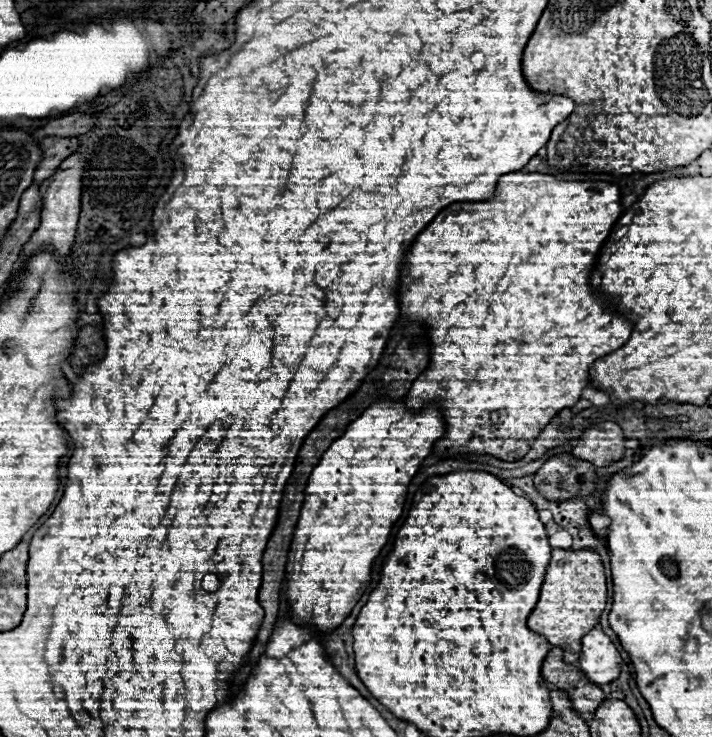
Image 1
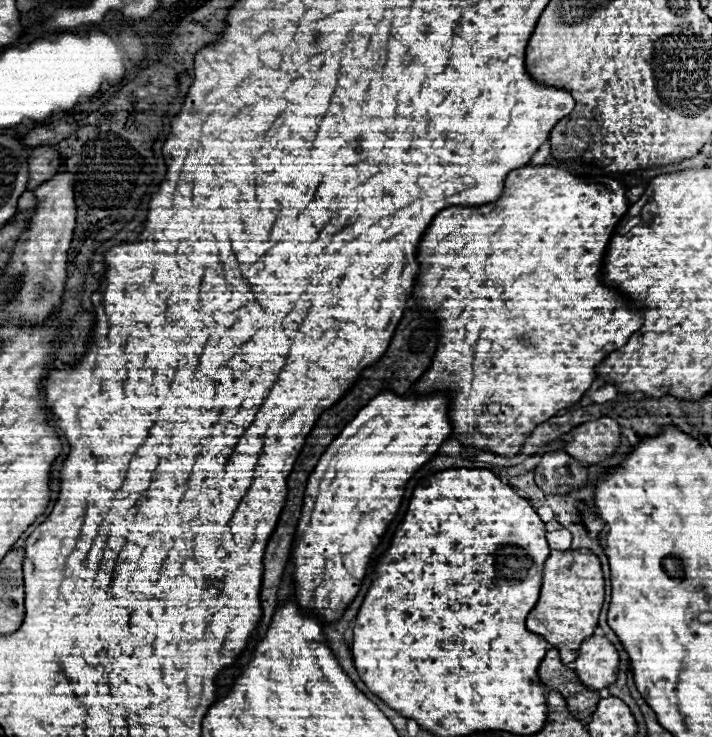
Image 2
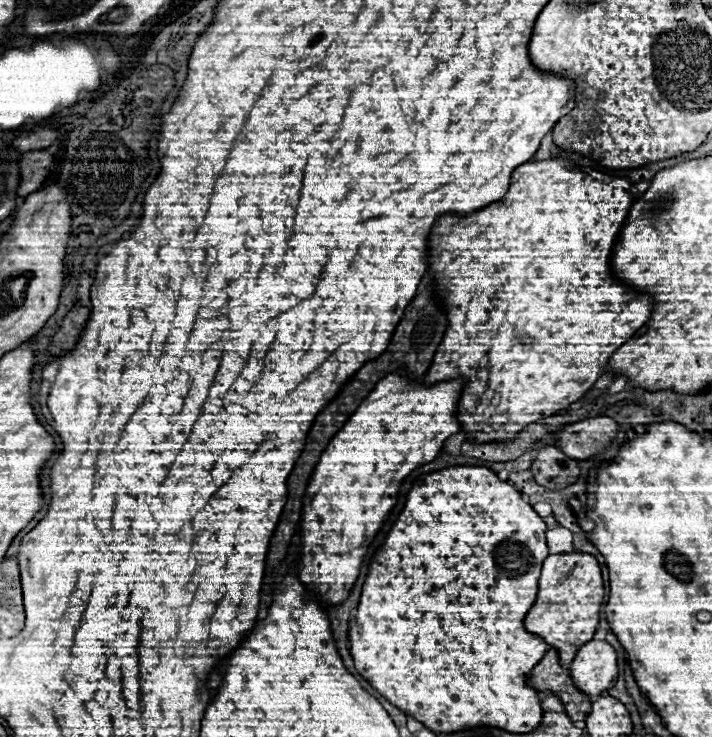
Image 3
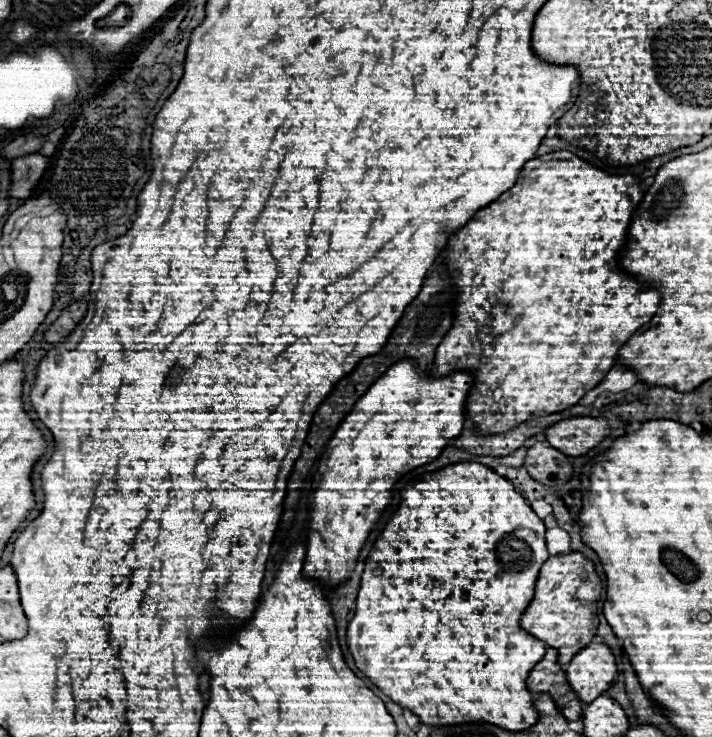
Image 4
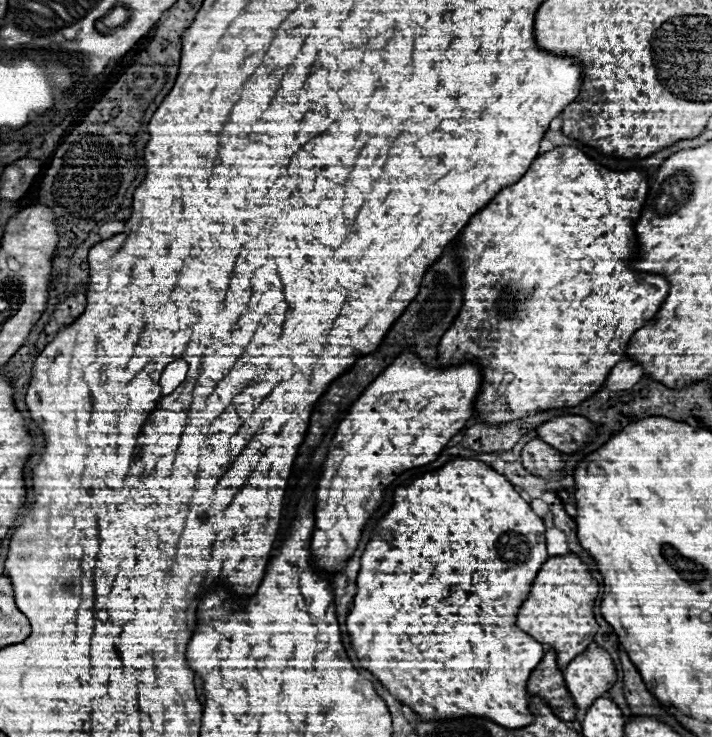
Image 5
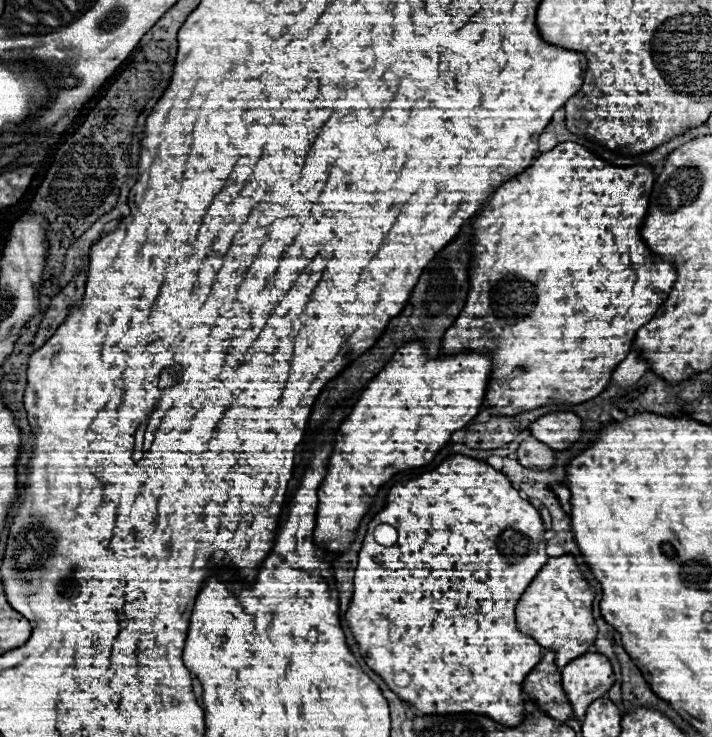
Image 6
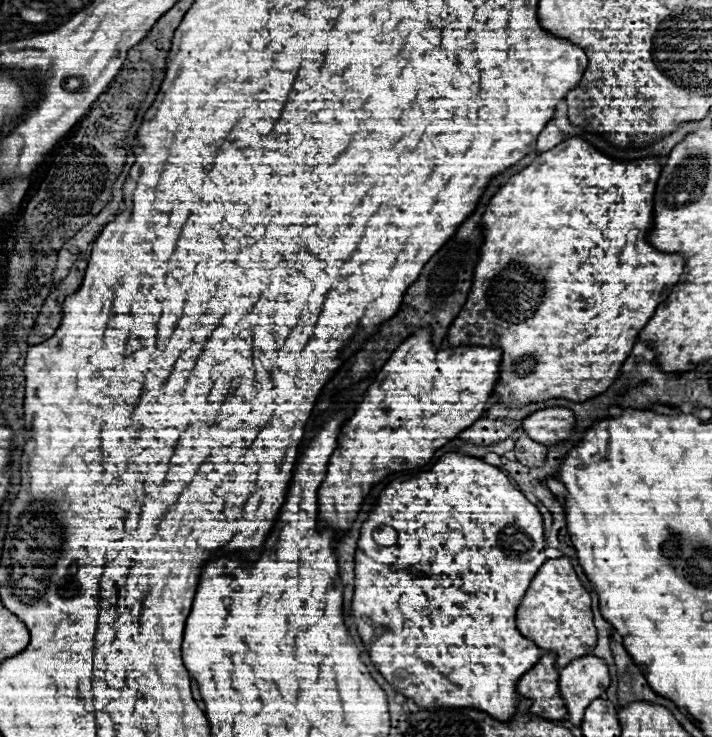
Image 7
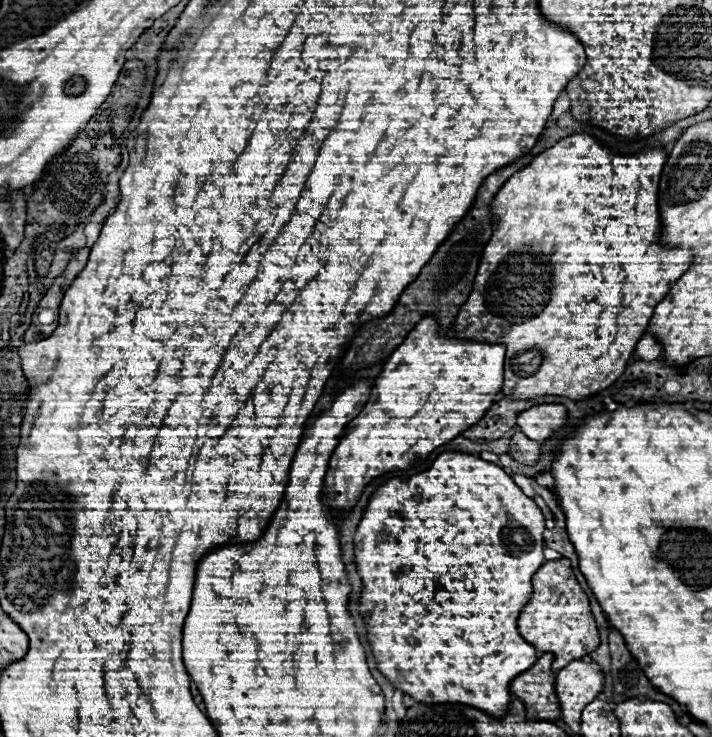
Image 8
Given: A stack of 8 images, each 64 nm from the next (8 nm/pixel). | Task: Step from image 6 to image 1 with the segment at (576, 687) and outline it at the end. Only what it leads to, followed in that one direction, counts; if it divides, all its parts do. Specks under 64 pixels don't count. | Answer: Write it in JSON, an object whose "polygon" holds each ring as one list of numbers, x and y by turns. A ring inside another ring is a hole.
{"polygon":[[592,630,582,640,582,654,578,658,578,668,592,684,610,684,620,674,620,652,612,644,612,640,600,632]]}

